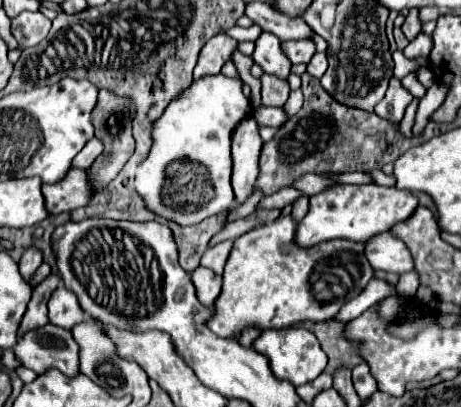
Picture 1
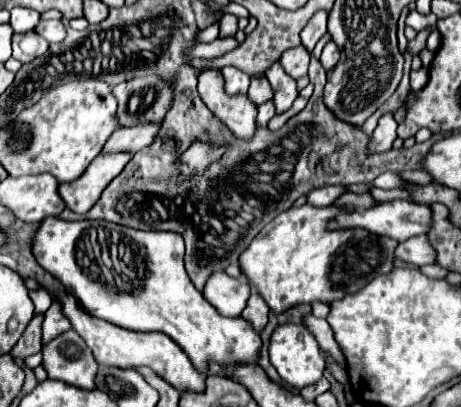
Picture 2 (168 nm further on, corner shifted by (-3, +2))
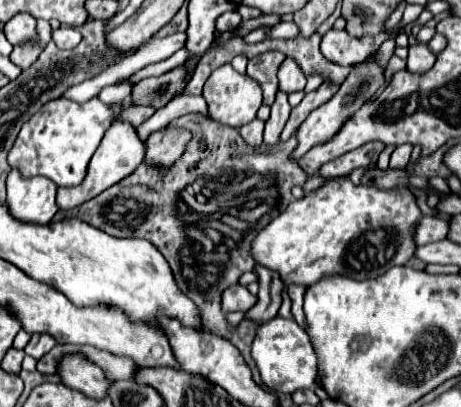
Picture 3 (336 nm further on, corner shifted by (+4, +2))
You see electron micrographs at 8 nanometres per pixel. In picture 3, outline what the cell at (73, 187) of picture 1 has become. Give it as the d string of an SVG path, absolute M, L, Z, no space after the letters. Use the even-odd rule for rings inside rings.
M131 97L119 101L119 103L111 103L111 111L113 111L113 123L111 127L105 131L103 139L101 139L101 145L99 149L95 151L91 163L89 163L89 173L85 177L83 183L79 183L77 187L59 187L57 191L57 205L59 209L73 209L93 197L97 197L99 193L103 193L105 189L117 185L119 181L123 181L125 177L129 177L143 161L143 155L145 155L145 147L143 147L143 141L139 139L135 127L129 123L129 121L123 121L121 119L121 113L125 107L131 107L135 105L131 101Z

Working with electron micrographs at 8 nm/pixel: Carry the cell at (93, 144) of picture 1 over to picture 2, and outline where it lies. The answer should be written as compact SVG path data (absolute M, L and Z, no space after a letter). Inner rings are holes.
M138 125L138 127L128 127L128 129L116 129L110 137L108 143L104 143L102 153L112 153L112 151L140 151L142 147L148 147L160 125Z

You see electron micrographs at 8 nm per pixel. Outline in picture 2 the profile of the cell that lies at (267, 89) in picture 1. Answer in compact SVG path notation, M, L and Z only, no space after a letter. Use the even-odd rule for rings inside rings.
M272 99L266 101L266 103L262 103L262 105L258 107L258 125L260 125L260 127L266 127L268 119L272 119L274 113L276 113L276 111L274 111L274 103L272 103Z

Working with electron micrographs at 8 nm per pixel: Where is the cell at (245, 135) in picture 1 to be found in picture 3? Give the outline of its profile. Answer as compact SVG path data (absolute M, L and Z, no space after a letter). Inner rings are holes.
M225 63L217 71L211 73L211 77L207 79L207 83L203 87L203 97L209 105L211 119L219 121L223 125L231 125L231 127L241 127L249 121L253 121L259 107L261 107L261 87L259 87L259 83L255 79L251 79L249 75L241 75L241 73L233 71L231 63Z

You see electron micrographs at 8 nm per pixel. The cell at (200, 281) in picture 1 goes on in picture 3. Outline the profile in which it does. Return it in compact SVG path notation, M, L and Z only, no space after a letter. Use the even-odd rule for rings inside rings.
M233 285L223 293L223 311L249 311L257 303L257 297L247 291L243 285Z

